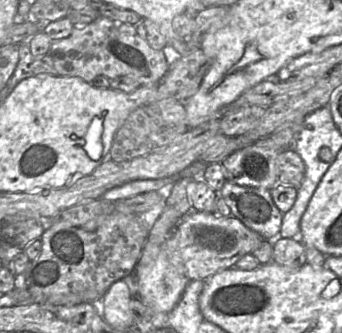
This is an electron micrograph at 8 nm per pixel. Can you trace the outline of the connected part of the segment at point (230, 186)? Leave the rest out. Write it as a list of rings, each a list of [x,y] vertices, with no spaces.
[[[226,181],[218,192],[231,209],[231,216],[265,240],[279,236],[283,213],[275,205],[271,192],[264,188],[240,186]]]

